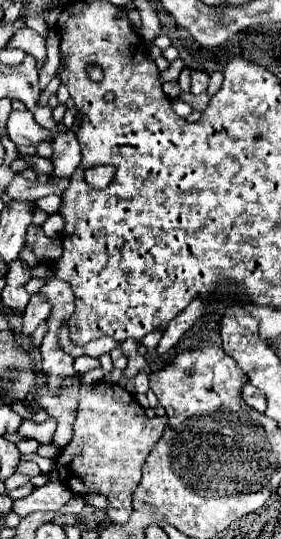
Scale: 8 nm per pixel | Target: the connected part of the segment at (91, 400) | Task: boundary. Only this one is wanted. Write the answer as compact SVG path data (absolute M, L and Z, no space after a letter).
M79 385L79 407L75 409L75 423L73 423L73 439L59 451L55 457L59 481L73 493L73 495L103 495L107 497L107 515L113 523L127 523L131 515L131 495L141 481L141 469L149 451L161 439L167 421L165 417L147 417L145 409L135 401L135 397L119 385Z

